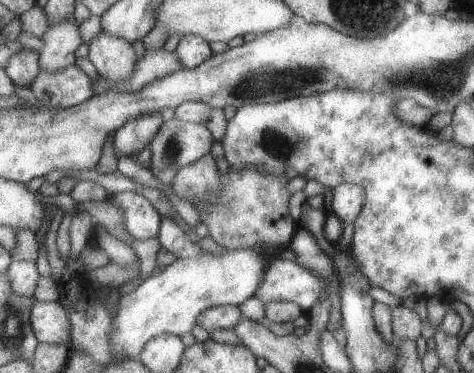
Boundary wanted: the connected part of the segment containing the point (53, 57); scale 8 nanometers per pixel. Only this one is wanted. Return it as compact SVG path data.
M75 19L49 25L42 39L43 47L38 51L41 71L55 73L75 64L75 50L83 43Z

